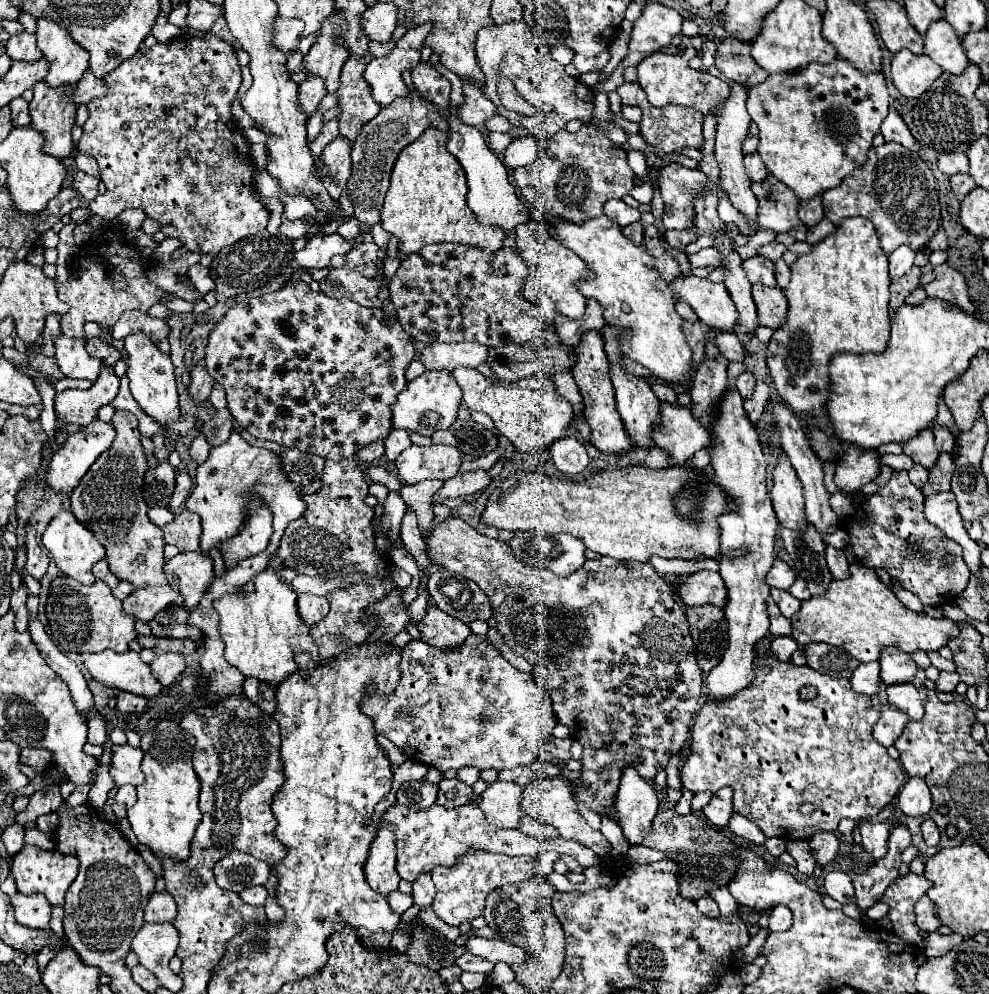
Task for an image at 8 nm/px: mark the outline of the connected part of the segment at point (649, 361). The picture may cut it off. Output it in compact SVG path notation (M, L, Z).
M606 215L582 223L556 217L556 223L550 225L550 235L564 247L572 249L594 273L592 279L578 281L576 289L586 299L592 297L604 307L604 321L608 327L630 331L630 335L620 337L620 351L668 383L684 381L692 365L692 351L684 339L682 319L674 309L670 285L660 279L654 261L644 247L626 239L622 227L612 223Z

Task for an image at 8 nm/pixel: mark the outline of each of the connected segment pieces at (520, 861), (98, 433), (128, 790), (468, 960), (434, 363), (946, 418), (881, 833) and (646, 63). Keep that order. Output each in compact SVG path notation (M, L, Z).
M470 851L466 853L458 865L454 867L436 867L432 871L432 881L436 885L436 897L432 903L432 909L436 915L452 925L458 927L464 921L472 921L474 917L482 915L484 909L484 899L486 895L502 887L506 883L520 883L528 879L530 875L550 875L554 861L558 861L560 855L554 851L542 853L540 857L508 857L504 853L488 853L488 851Z
M92 421L90 425L82 427L78 433L68 435L62 449L58 449L52 457L50 471L48 471L50 489L54 489L56 493L72 493L72 489L80 483L80 479L86 475L90 465L112 445L114 437L116 437L116 431L112 423L106 423L106 421Z
M122 785L122 787L118 787L114 799L118 803L126 805L126 807L132 807L136 803L136 787L134 785Z
M466 951L466 953L456 961L456 965L460 965L464 971L480 971L480 973L486 973L486 975L494 969L494 963L490 963L490 961L486 961L486 959L480 959L480 957L472 955L470 951Z
M430 343L420 353L420 361L426 369L448 369L456 367L478 367L486 361L488 347L480 343Z
M940 397L940 403L938 403L938 415L936 415L934 423L930 423L930 427L948 427L948 431L952 431L954 437L960 435L960 429L956 427L956 423L954 423L954 419L952 419L952 413L950 413L948 407L944 405L942 397Z
M882 821L882 823L862 823L860 825L860 845L864 847L864 851L868 851L868 855L872 855L876 861L882 859L886 855L886 847L888 847L888 835L892 829L892 821Z
M688 49L684 55L666 55L666 53L652 53L646 57L642 63L638 63L638 83L642 85L648 101L654 107L664 107L664 105L682 105L682 107L692 107L700 111L704 117L706 115L716 115L720 109L722 99L728 99L730 83L712 77L704 71L696 71L688 67Z

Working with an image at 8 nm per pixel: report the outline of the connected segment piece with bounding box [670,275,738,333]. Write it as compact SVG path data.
M688 275L674 279L670 285L680 301L688 303L696 311L704 325L724 333L734 331L738 315L724 283L712 283L708 279Z

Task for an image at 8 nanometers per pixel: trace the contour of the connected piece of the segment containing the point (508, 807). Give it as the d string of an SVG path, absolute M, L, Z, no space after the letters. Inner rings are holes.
M494 781L480 795L478 807L484 811L488 823L500 829L516 829L518 819L524 815L518 807L522 787L508 781Z

